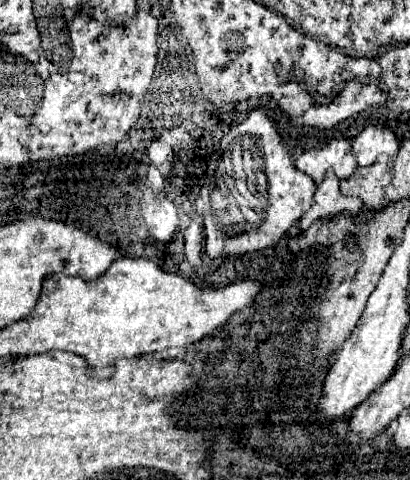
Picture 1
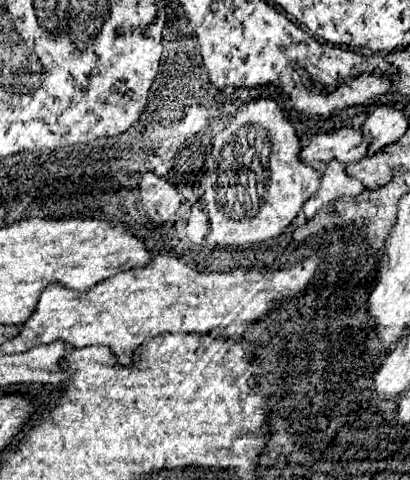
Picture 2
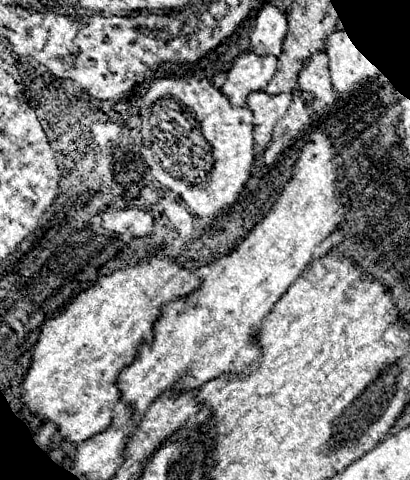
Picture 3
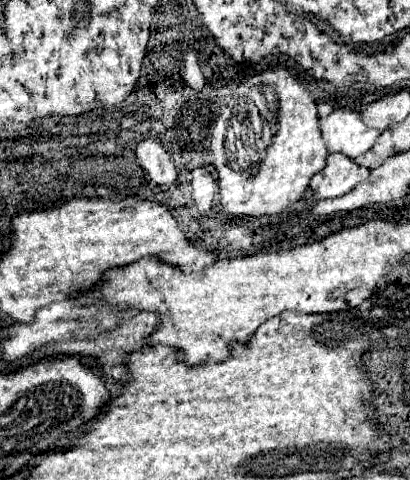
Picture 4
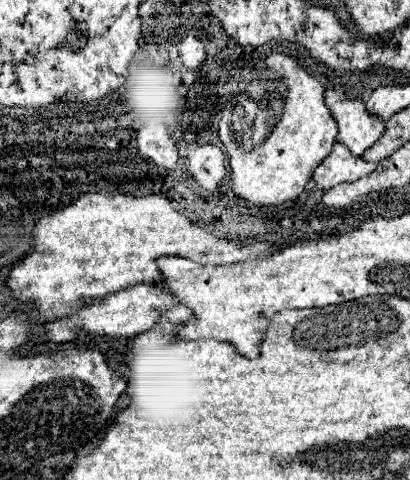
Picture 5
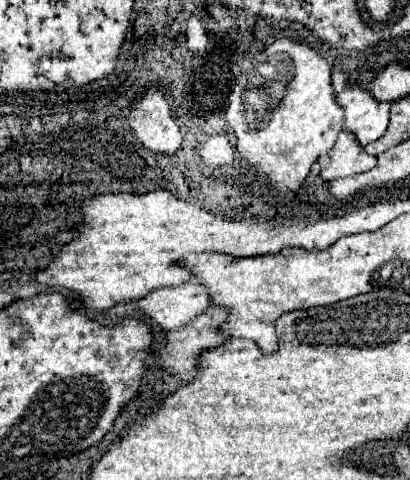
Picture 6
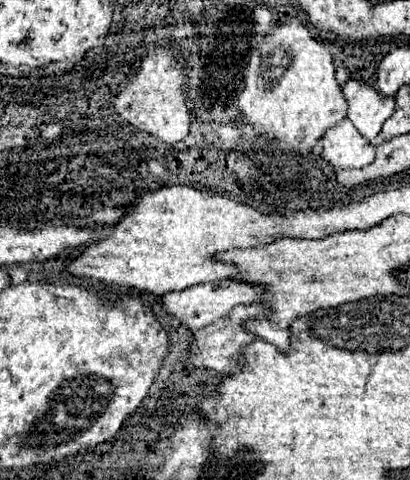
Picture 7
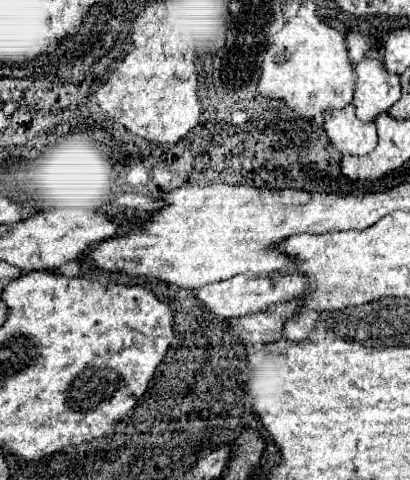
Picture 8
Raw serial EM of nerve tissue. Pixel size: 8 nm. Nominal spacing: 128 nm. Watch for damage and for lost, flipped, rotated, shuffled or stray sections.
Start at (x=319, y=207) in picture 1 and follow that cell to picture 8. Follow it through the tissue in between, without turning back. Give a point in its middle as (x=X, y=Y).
(x=347, y=133)

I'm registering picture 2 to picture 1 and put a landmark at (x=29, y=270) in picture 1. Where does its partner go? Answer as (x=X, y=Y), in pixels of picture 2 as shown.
(x=30, y=273)

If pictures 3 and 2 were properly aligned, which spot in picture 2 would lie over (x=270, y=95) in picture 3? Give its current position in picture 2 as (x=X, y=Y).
(x=349, y=167)

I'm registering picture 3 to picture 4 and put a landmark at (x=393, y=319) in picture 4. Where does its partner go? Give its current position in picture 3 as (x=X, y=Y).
(x=400, y=182)

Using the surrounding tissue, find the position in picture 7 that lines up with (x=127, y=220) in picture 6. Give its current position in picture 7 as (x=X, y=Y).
(x=131, y=217)

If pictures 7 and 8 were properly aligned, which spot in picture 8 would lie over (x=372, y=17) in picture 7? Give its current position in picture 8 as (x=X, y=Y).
(x=377, y=8)

